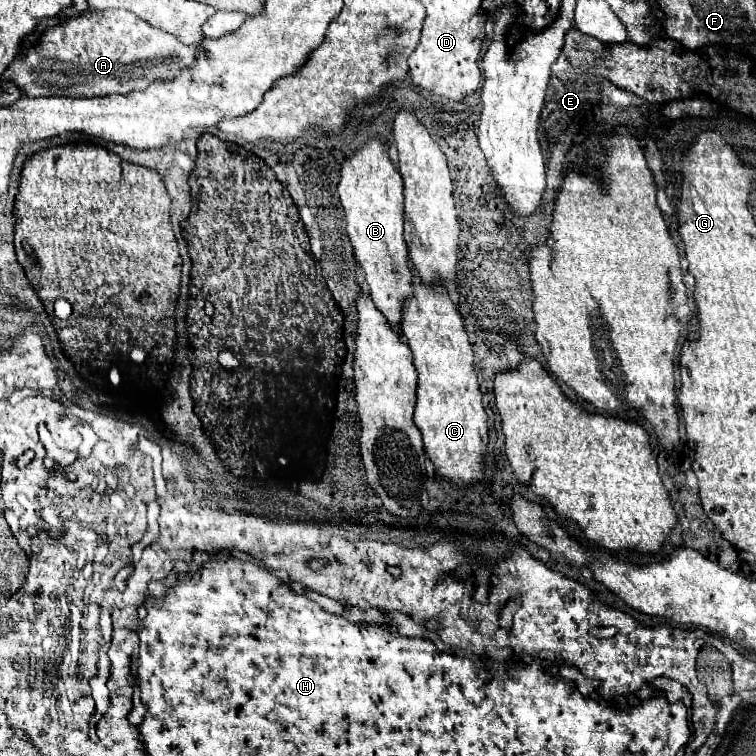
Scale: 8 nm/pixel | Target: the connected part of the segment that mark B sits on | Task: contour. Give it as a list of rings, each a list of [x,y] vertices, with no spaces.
[[[377,138],[369,140],[359,152],[353,154],[353,158],[343,162],[337,192],[339,192],[343,210],[345,210],[347,234],[353,244],[353,254],[365,272],[367,286],[371,288],[371,300],[389,320],[391,328],[399,330],[401,320],[403,320],[403,306],[413,294],[411,290],[413,288],[413,276],[411,276],[413,266],[409,262],[409,250],[403,240],[403,180],[401,180],[401,174],[395,170],[385,146]]]

